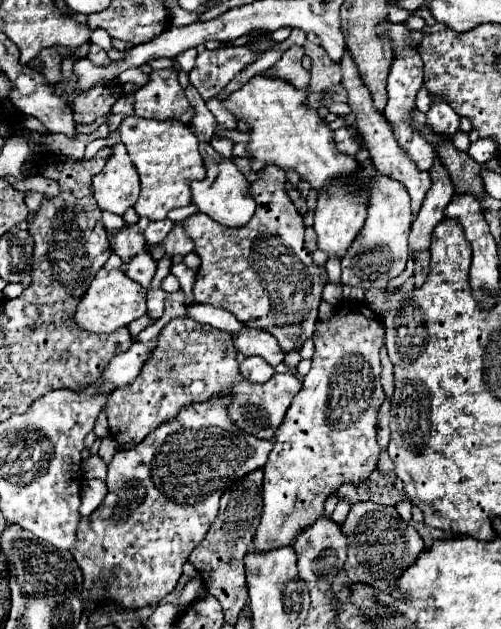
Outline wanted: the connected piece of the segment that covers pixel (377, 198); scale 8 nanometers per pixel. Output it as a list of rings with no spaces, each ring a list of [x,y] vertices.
[[[377,173],[373,189],[369,193],[365,225],[359,231],[359,237],[349,247],[349,253],[341,261],[341,271],[343,271],[341,283],[351,287],[363,287],[365,291],[369,291],[369,289],[383,289],[391,277],[401,275],[409,259],[409,249],[405,249],[405,245],[407,245],[411,221],[413,215],[409,207],[407,189],[399,181],[393,181]]]

